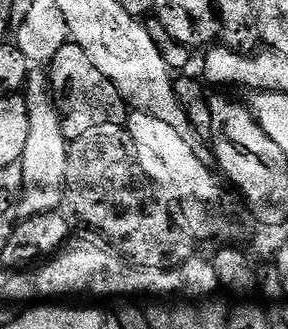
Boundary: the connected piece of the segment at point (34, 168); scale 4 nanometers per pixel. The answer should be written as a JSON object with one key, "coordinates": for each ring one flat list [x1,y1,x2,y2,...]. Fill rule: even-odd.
{"coordinates":[[32,71,25,85,25,99,29,120,29,142,21,159,23,180,22,193,17,204,17,212,23,216,33,216,37,212,56,211,61,202,62,190,68,178,68,137,64,123,53,103,53,93,46,75]]}

